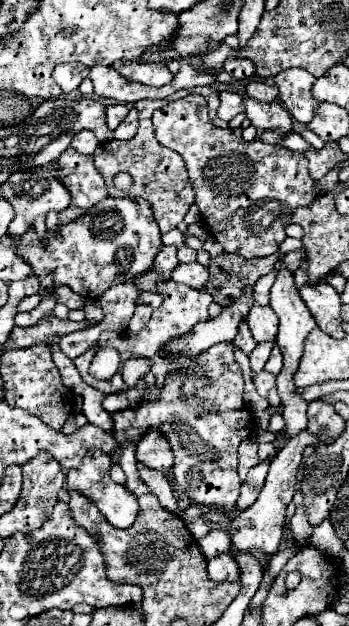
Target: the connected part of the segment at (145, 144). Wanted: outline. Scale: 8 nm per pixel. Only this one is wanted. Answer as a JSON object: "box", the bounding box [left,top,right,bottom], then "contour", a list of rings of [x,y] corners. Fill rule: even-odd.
{"box":[94,97,194,233],"contour":[[[170,97],[160,99],[160,101],[152,101],[152,99],[138,101],[136,107],[140,111],[140,125],[138,125],[138,133],[134,135],[134,139],[106,141],[94,153],[94,165],[100,171],[100,175],[104,177],[104,181],[106,181],[108,195],[110,197],[128,197],[128,199],[146,199],[150,203],[150,207],[152,207],[154,221],[158,223],[162,233],[174,229],[184,219],[190,205],[194,203],[194,191],[192,191],[192,185],[188,181],[188,173],[186,173],[182,157],[176,151],[160,145],[156,141],[156,137],[154,137],[154,127],[152,127],[152,121],[150,121],[152,111],[164,107],[168,101],[170,101]],[[118,171],[126,171],[126,173],[130,173],[134,177],[134,185],[126,193],[118,191],[114,187],[114,183],[112,183],[112,177]]]}

